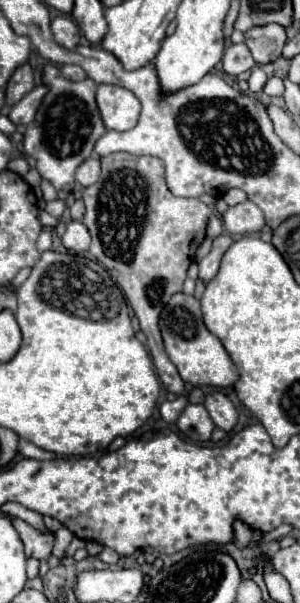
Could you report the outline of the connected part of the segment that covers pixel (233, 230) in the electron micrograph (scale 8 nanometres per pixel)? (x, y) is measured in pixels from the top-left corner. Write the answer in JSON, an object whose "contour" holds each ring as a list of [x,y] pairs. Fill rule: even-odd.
{"contour":[[[247,200],[237,206],[231,206],[223,214],[223,226],[229,234],[253,234],[265,226],[265,218],[261,208]]]}

